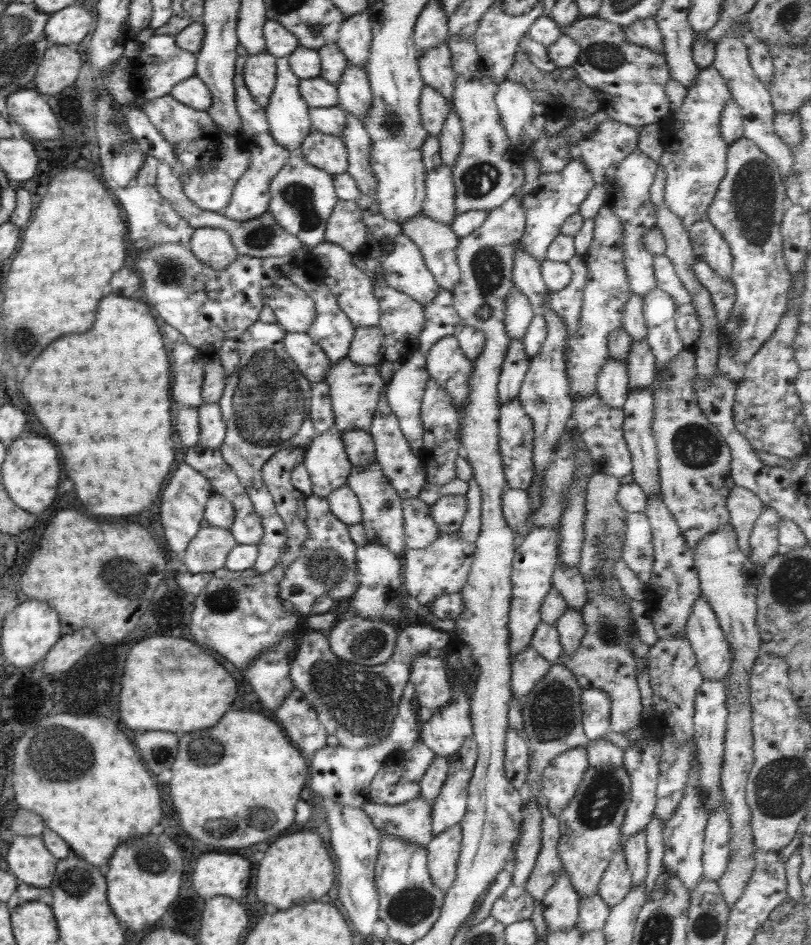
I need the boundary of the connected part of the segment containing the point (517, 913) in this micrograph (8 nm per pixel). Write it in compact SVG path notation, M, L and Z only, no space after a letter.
M512 884L493 902L491 916L508 927L512 923L529 919L534 910L534 901L535 898L525 887Z

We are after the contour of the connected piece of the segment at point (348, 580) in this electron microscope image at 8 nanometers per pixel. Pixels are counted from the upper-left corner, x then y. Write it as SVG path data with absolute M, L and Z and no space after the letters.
M310 495L305 500L306 542L302 543L300 554L285 568L285 575L279 583L278 598L296 608L304 619L312 614L314 603L324 594L334 602L351 599L358 590L357 544L349 535L349 527L330 511L326 498Z

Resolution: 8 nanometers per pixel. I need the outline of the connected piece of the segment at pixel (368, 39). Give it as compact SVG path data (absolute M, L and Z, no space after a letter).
M369 7L366 11L354 15L342 21L340 31L338 31L337 46L345 55L347 64L354 66L365 66L370 56L370 48L372 43L372 25L373 25L373 7Z

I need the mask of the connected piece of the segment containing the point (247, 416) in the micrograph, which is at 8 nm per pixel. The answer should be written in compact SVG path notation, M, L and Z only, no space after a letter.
M257 320L237 338L239 365L232 374L226 377L223 395L217 402L221 408L222 418L226 422L225 439L219 451L246 490L246 495L252 501L254 511L258 514L263 525L263 537L257 544L259 553L253 566L253 570L258 574L264 574L272 570L277 565L279 558L283 556L283 548L287 546L286 528L281 517L277 514L273 497L264 485L262 466L278 450L289 447L306 448L316 436L310 418L312 383L304 378L304 375L298 370L298 367L286 352L283 345L285 333L277 323Z

